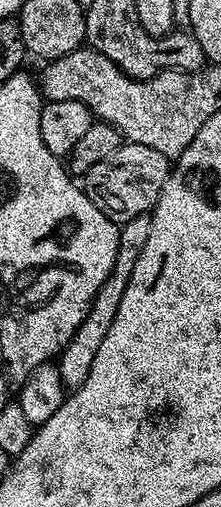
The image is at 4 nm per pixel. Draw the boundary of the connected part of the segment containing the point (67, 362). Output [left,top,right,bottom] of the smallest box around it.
[58,215,150,390]

